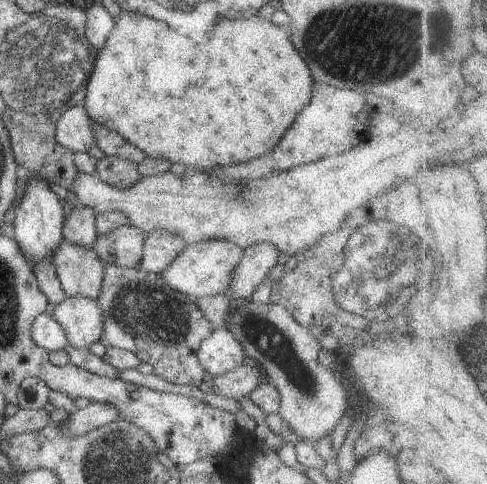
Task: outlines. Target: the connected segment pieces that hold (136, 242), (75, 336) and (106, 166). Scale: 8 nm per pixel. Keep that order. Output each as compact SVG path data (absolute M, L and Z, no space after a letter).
M121 225L104 235L98 235L94 252L104 264L135 269L140 263L146 238L146 234L138 228Z
M69 297L56 306L52 315L62 326L73 348L89 348L103 334L104 316L96 300Z
M106 155L98 160L94 174L106 185L118 189L128 189L142 177L136 163L115 155Z

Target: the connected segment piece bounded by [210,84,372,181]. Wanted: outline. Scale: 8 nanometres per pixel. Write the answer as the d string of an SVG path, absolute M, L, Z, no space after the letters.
M316 84L312 90L314 90L312 102L296 118L296 126L292 124L288 128L288 132L276 146L276 154L272 150L272 152L260 156L260 160L256 158L252 162L246 162L244 166L236 164L236 166L222 168L220 172L216 172L216 170L210 170L210 172L214 173L221 181L252 181L281 174L283 171L291 170L308 162L316 162L324 156L342 154L344 150L350 150L360 140L364 140L364 136L368 138L368 126L370 126L368 112L372 112L372 106L368 106L362 92L338 90L338 88L324 86L324 84Z

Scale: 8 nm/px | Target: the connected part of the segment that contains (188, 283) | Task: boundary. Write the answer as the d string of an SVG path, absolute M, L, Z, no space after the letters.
M201 241L185 248L161 273L163 282L181 294L198 300L211 295L223 295L228 289L233 271L236 269L243 250L229 241Z

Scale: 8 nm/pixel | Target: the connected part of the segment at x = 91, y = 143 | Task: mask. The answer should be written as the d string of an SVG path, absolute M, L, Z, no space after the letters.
M84 106L69 107L58 120L55 131L56 141L74 153L88 153L96 145L91 130L91 120Z

